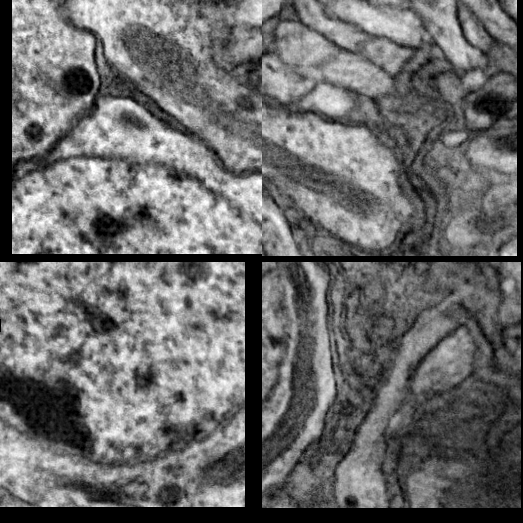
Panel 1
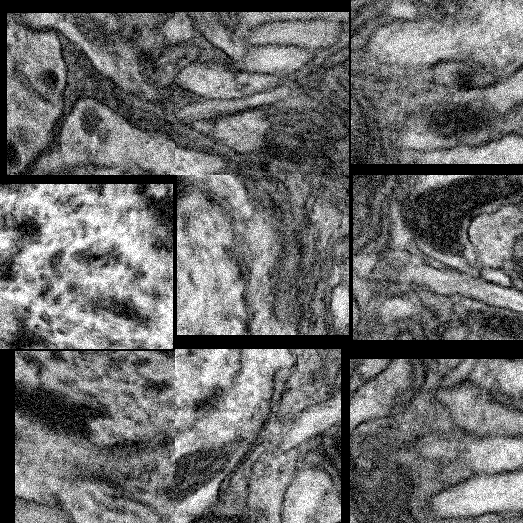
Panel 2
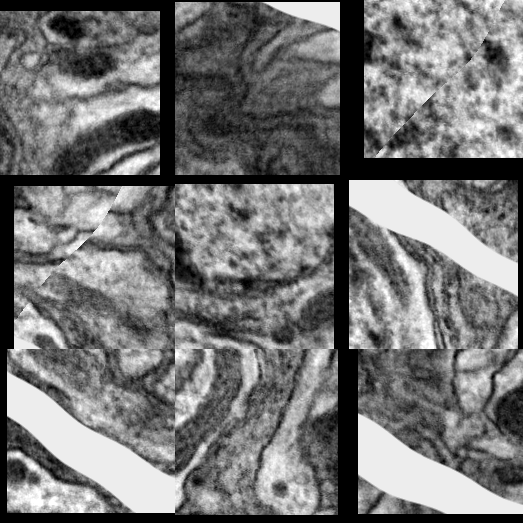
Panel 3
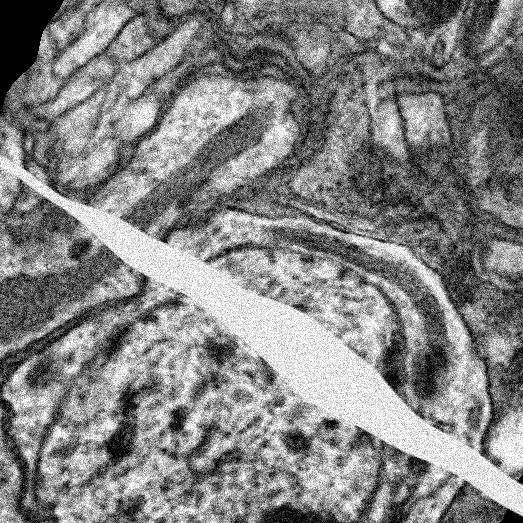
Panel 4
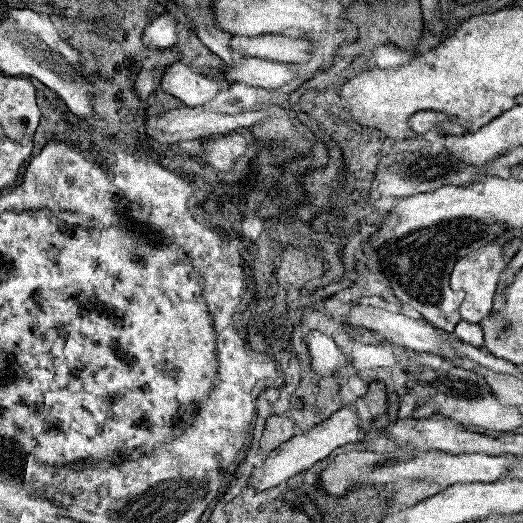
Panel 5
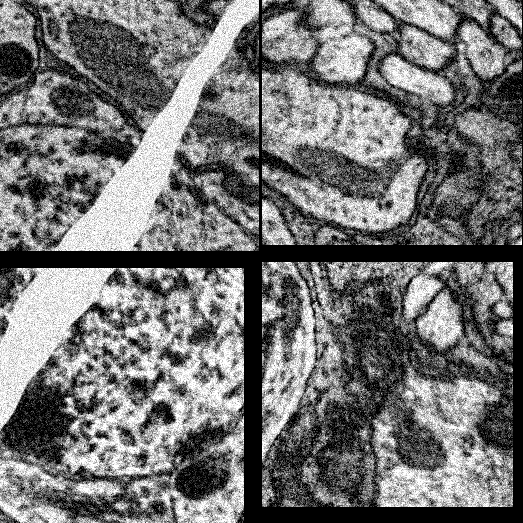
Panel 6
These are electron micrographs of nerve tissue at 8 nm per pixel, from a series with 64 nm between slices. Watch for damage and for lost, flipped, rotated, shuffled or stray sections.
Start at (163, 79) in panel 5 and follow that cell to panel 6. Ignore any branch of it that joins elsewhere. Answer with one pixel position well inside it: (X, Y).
(280, 39)

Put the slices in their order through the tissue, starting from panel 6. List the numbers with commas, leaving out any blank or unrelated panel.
6, 4, 1, 3, 2, 5

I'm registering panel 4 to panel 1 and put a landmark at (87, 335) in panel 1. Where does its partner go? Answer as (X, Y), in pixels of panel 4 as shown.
(235, 480)

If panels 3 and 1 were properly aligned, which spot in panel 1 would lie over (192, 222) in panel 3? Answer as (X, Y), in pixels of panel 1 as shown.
(94, 385)

